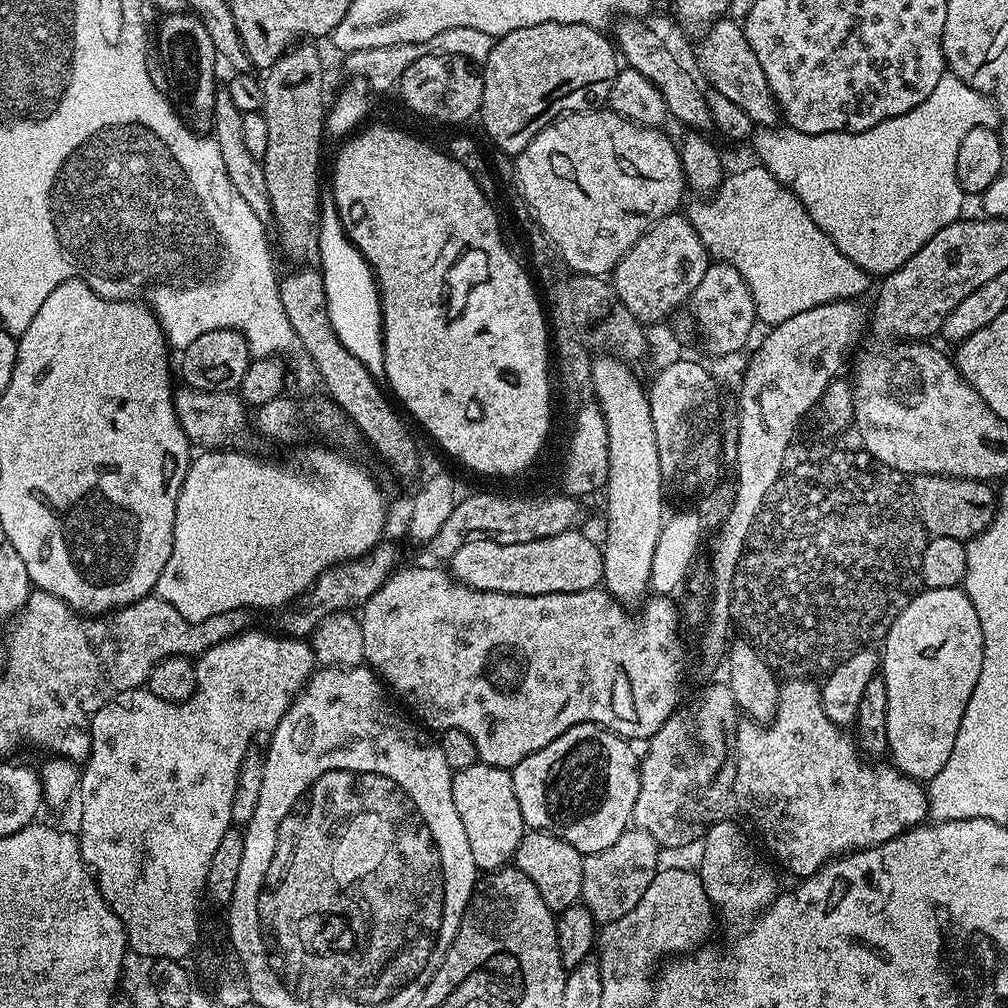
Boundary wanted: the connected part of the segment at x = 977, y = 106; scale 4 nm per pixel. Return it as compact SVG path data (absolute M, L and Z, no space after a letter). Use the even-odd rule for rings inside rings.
M945 74L942 78L938 78L938 86L934 86L934 91L931 92L930 98L926 98L926 102L914 106L914 110L910 110L906 114L884 120L878 126L874 126L865 132L827 132L826 134L811 136L810 134L802 134L791 130L779 132L781 129L773 126L760 128L755 133L754 141L756 140L756 152L760 155L759 163L762 167L770 174L774 174L774 178L779 184L784 184L792 190L792 193L800 199L802 206L810 214L810 218L829 236L834 242L834 246L838 246L838 250L842 250L842 254L850 262L858 265L864 272L876 278L883 278L889 272L898 270L912 255L917 254L918 250L926 246L930 242L930 238L938 234L943 227L950 226L951 223L961 219L962 213L960 211L964 208L966 193L960 189L960 183L956 180L958 146L970 130L975 128L995 129L999 122L1000 114L996 111L995 104L988 97L974 91L970 86L966 86L956 76Z

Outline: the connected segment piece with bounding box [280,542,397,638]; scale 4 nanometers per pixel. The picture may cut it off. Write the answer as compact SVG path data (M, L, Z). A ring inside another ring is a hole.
M381 542L372 547L365 556L359 556L357 560L347 560L344 564L336 564L322 573L315 584L295 601L293 612L285 611L280 624L285 633L297 638L311 637L316 627L328 616L335 612L347 612L359 609L371 598L384 581L392 575L396 564L396 548L387 542Z

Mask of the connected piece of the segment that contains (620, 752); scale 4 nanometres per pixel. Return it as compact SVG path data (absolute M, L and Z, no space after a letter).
M579 724L554 738L554 742L542 746L542 750L522 758L511 773L518 810L522 810L525 825L532 830L554 833L570 842L570 846L581 854L606 850L606 846L628 831L634 802L638 802L640 760L638 752L631 747L635 748L625 737L601 728L599 724Z

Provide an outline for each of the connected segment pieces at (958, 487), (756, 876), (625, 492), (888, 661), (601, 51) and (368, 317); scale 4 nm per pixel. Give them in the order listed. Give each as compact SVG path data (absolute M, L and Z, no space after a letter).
M953 476L911 477L912 496L918 499L919 508L929 528L941 532L942 538L954 538L965 542L982 534L990 526L996 513L997 493L991 483L982 480L959 480Z
M725 818L709 826L702 841L704 849L700 852L698 873L715 911L720 916L724 915L732 924L747 925L776 899L776 876L768 869L769 861L764 861L752 849L743 830L730 821Z
M600 354L592 361L593 374L593 390L595 392L595 403L602 410L604 421L606 422L606 434L608 435L608 445L610 446L610 470L608 471L608 483L606 485L606 493L608 492L608 533L602 539L602 551L604 553L604 575L602 577L603 587L610 593L610 595L619 600L625 606L639 605L645 599L646 593L650 588L650 565L654 563L654 546L658 546L658 534L662 530L664 521L666 519L666 511L664 512L664 491L666 492L666 485L664 482L664 475L660 469L658 462L658 442L654 434L654 422L650 418L650 402L648 401L648 394L645 385L640 385L640 380L631 372L629 365L624 360L617 358L611 354Z
M963 587L934 588L909 599L898 614L882 641L882 675L888 699L887 755L902 774L927 782L946 766L966 702L978 686L983 657L978 610L974 610Z
M542 22L499 37L492 45L490 58L482 65L484 89L478 120L484 123L485 134L502 151L518 154L547 124L564 113L587 112L603 105L618 71L617 49L604 34L601 29L591 28L588 24Z
M330 190L323 191L320 199L320 220L317 224L316 247L318 246L318 266L326 286L327 310L334 332L350 351L370 370L372 377L383 379L385 374L383 308L380 304L379 285L367 260L345 234L337 204Z

